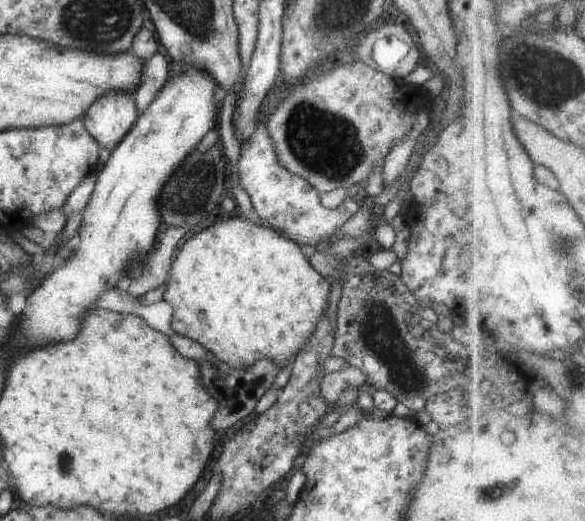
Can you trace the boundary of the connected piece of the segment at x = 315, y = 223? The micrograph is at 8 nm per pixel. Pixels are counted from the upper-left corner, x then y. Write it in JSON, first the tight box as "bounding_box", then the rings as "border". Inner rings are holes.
{"bounding_box":[238,121,361,246],"border":[[[260,121],[249,140],[242,144],[238,166],[241,186],[251,198],[257,215],[269,226],[286,232],[300,246],[323,246],[361,208],[358,194],[350,194],[337,208],[324,207],[319,192],[305,178],[292,174],[278,162],[272,139]]]}

